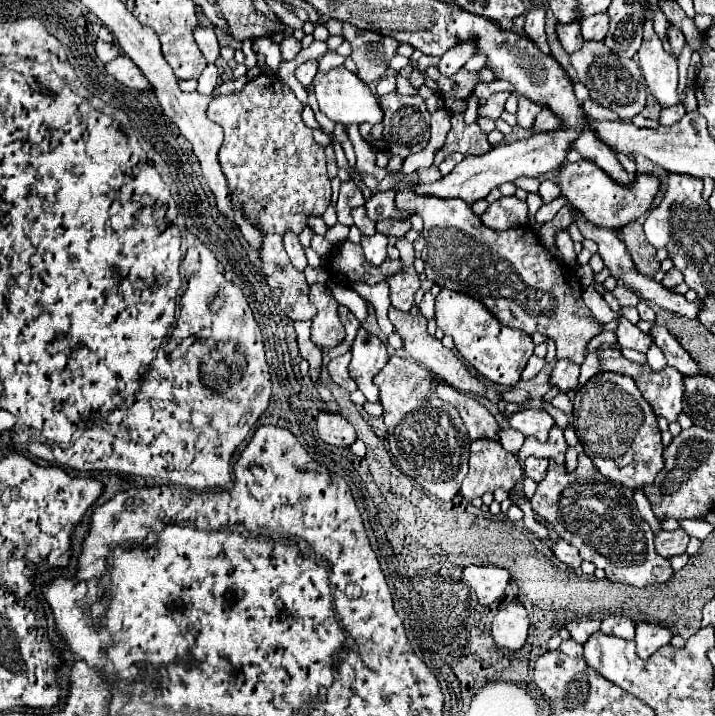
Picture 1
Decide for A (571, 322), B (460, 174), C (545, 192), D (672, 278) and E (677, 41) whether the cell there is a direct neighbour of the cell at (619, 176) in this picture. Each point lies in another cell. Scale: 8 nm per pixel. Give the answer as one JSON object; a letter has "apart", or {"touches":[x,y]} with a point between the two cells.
{"A":"apart","B":{"touches":[576,138]},"C":"apart","D":"apart","E":"apart"}

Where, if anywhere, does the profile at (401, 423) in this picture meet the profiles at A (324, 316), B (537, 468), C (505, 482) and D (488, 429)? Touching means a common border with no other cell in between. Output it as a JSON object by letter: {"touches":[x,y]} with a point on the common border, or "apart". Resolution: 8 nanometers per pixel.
{"A":"apart","B":"apart","C":{"touches":[467,467]},"D":{"touches":[454,407]}}

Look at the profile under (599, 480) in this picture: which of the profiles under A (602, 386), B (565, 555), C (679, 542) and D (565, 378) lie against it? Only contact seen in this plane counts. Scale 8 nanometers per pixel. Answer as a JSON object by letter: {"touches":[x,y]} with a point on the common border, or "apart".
{"A":{"touches":[602,473]},"B":{"touches":[572,545]},"C":{"touches":[657,551]},"D":"apart"}

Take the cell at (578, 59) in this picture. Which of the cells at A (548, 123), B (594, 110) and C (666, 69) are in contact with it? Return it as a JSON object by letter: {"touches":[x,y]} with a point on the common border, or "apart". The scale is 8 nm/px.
{"A":"apart","B":{"touches":[605,107]},"C":{"touches":[642,74]}}

